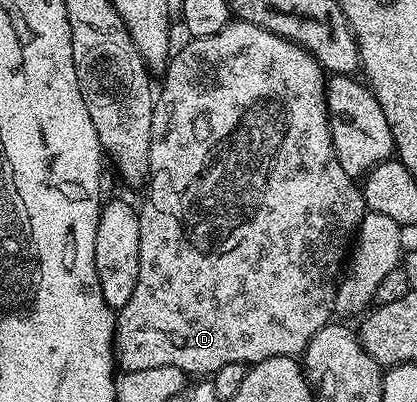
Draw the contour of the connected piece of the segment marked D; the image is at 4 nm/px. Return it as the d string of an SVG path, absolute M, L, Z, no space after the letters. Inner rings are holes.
M234 18L229 24L223 26L216 34L207 36L196 36L187 39L187 44L182 49L171 55L162 80L162 92L157 93L154 102L154 113L152 114L152 138L150 139L150 208L154 212L138 212L138 225L140 226L140 274L136 274L136 290L132 290L132 298L117 313L114 326L114 355L116 364L123 373L135 372L136 370L152 370L152 366L176 366L181 372L193 374L213 374L220 370L220 366L229 364L245 364L253 366L261 360L276 358L277 356L293 356L306 351L308 342L316 330L320 330L325 324L331 323L335 315L334 296L338 292L338 281L340 273L344 268L344 261L348 256L348 249L352 244L352 237L357 233L358 224L362 221L367 211L366 204L362 201L361 187L356 183L355 177L344 174L344 166L336 158L336 150L332 146L332 134L330 133L330 117L326 111L326 81L327 73L324 71L318 59L308 50L304 50L296 42L285 40L283 36L272 34L263 28L255 28L254 25Z

